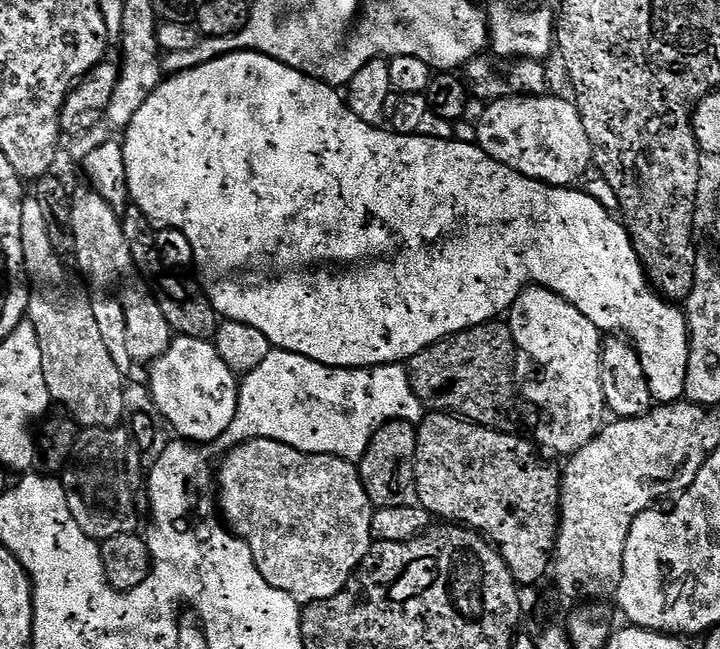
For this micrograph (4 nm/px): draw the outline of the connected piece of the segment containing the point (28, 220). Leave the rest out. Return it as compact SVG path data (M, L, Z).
M34 198L25 199L22 206L22 254L30 285L26 320L34 326L38 334L38 346L42 346L42 370L46 374L46 386L53 401L81 429L113 429L124 416L126 378L118 370L114 358L110 358L106 342L102 342L87 287L71 276L68 265L54 252L49 231L41 203Z

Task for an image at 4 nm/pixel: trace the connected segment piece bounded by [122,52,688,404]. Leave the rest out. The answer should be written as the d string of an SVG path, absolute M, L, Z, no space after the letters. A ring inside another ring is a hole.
M257 52L230 53L216 61L206 62L205 65L198 65L194 69L188 69L185 72L169 75L167 78L161 79L160 84L154 90L154 94L150 94L150 98L146 98L146 102L142 102L142 110L138 110L138 114L134 114L130 126L123 133L122 143L124 146L124 157L126 158L126 182L128 183L128 194L131 203L135 207L140 208L142 214L146 214L146 218L152 221L153 225L160 227L161 224L164 228L173 228L174 231L181 232L188 239L188 244L192 247L193 254L196 255L196 264L200 267L201 277L199 276L199 279L202 281L202 287L207 292L208 300L214 306L214 310L224 320L233 320L234 322L242 322L246 326L254 326L254 330L262 330L262 334L266 334L266 338L271 342L273 349L281 352L302 354L302 358L310 358L314 362L322 362L322 366L330 366L331 368L377 368L380 364L404 364L411 360L412 357L417 356L422 350L426 350L431 344L437 344L439 340L445 340L448 336L458 334L467 328L495 321L499 317L496 316L499 312L500 315L507 313L508 309L512 307L512 303L520 297L520 293L525 288L539 286L550 289L551 292L558 294L564 300L569 300L578 310L582 310L582 314L586 314L586 318L590 318L590 322L594 322L594 326L599 328L601 333L626 334L632 347L635 348L636 353L640 356L642 370L648 379L648 388L652 392L653 401L660 404L675 404L684 396L686 366L688 365L688 321L685 313L681 309L679 312L676 309L679 307L675 303L665 300L663 296L653 291L649 285L648 277L644 275L644 268L640 264L640 259L634 250L632 240L628 237L628 229L624 227L617 217L615 220L590 193L579 192L579 187L576 186L543 184L541 180L526 178L522 174L518 174L518 170L510 170L510 166L502 166L502 162L490 158L490 154L483 152L479 144L475 142L467 144L461 138L439 140L438 138L421 134L403 136L400 133L389 130L387 127L367 124L362 122L362 118L358 118L358 114L354 114L354 110L348 108L345 97L341 93L339 96L336 92L339 91L333 85L323 84L322 81L315 80L313 76L307 76L304 72L294 70L266 54L258 54Z

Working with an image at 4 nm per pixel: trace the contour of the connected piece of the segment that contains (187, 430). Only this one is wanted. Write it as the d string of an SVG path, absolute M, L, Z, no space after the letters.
M176 336L168 349L150 366L146 384L152 387L152 400L177 437L211 445L234 422L238 406L237 373L222 362L212 340Z

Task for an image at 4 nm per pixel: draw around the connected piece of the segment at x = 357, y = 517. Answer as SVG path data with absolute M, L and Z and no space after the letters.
M247 440L246 443L229 449L221 460L224 461L220 464L220 470L218 466L219 515L232 532L248 543L250 554L258 566L262 578L266 578L266 582L270 586L290 594L290 598L294 598L301 606L307 606L326 598L334 598L334 594L338 594L338 590L342 590L350 577L355 574L356 567L364 561L369 548L374 543L370 530L374 505L368 500L366 490L362 486L359 467L351 460L343 460L337 456L306 454L302 450L294 450L294 446L286 446L282 442L274 442L273 440Z

